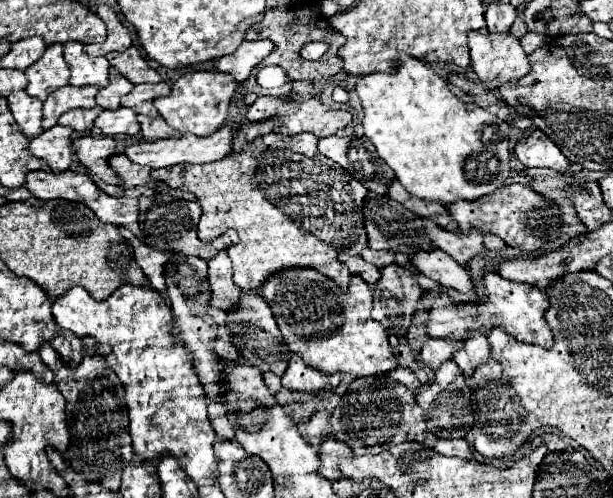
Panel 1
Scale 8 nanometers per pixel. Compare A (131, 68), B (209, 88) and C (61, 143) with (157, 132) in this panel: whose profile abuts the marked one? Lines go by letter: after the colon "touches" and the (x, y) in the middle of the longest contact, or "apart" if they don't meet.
A: apart
B: touches (168, 124)
C: apart

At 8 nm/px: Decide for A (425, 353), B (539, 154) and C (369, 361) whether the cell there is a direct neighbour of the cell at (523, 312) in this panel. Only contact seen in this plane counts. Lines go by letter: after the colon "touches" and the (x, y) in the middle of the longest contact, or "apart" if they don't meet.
A: touches (445, 337)
B: apart
C: apart

